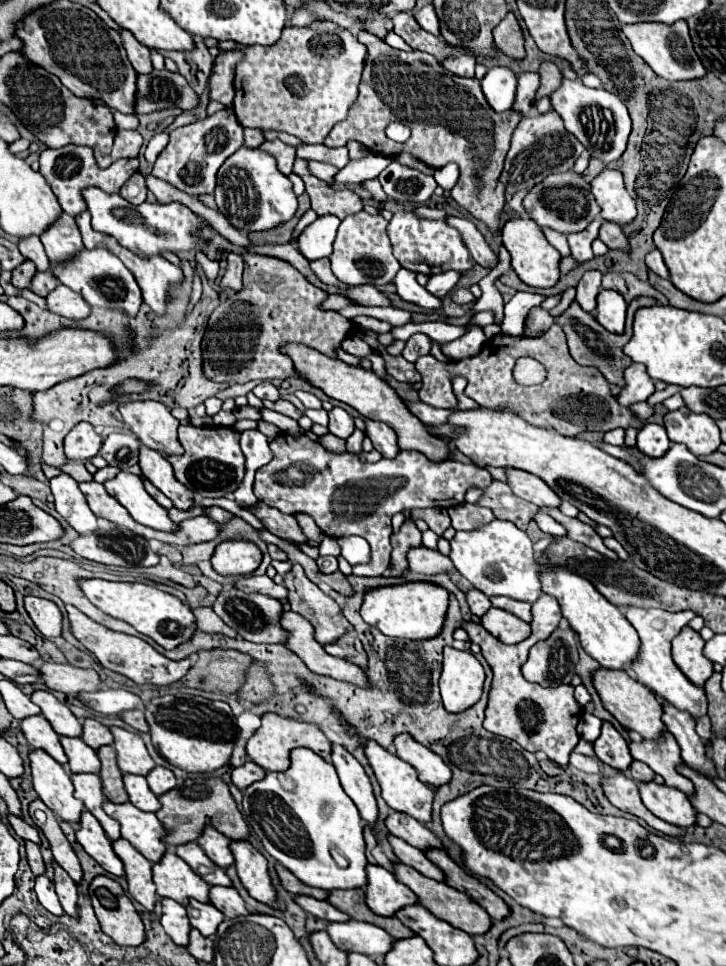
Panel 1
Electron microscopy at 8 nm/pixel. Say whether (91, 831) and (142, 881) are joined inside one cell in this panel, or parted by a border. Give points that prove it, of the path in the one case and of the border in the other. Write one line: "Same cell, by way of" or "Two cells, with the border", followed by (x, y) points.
Two cells, with the border (111, 841), (112, 848), (114, 849), (116, 856), (118, 856), (118, 858), (120, 858), (120, 860), (122, 861), (125, 876)

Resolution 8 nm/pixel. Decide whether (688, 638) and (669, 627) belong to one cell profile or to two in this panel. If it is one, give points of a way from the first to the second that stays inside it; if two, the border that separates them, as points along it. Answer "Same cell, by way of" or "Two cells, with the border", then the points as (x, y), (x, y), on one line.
Two cells, with the border (689, 625), (684, 626), (680, 633), (672, 640), (672, 654), (674, 662), (694, 684), (698, 686), (704, 685)

